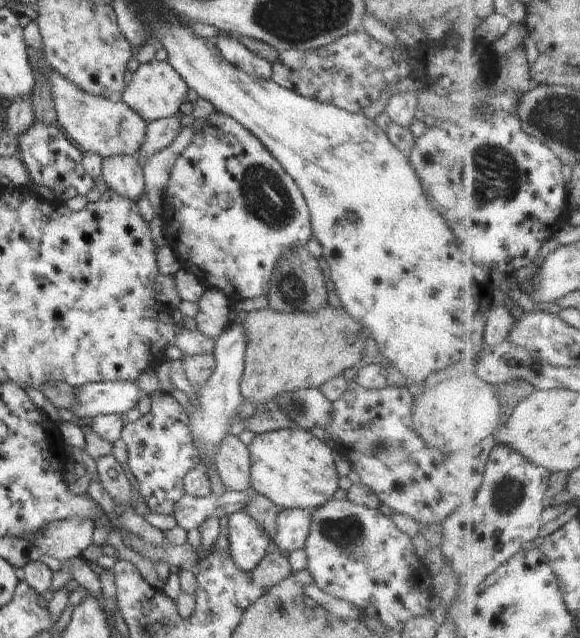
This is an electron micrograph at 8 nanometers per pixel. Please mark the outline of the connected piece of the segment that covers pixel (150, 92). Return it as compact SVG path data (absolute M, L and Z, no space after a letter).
M153 59L148 63L141 63L132 74L129 86L122 92L122 101L139 113L139 116L142 116L147 122L151 122L174 117L179 113L181 104L186 101L187 89L188 86L181 75L175 72L168 61Z

